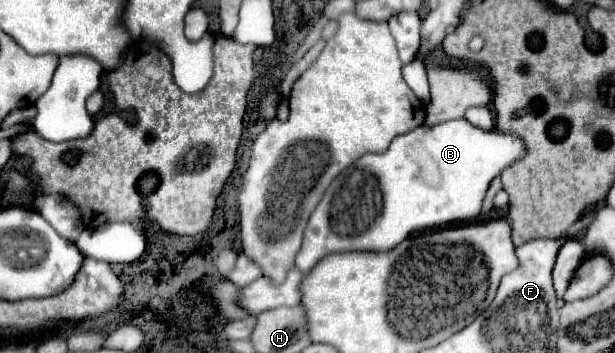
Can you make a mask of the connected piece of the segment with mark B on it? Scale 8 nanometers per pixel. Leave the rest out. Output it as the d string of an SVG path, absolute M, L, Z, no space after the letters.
M466 119L446 121L434 127L418 127L398 135L386 153L368 153L360 159L368 173L376 175L384 209L380 217L360 235L338 237L330 227L330 199L324 199L312 213L296 267L310 273L314 265L336 251L386 251L402 243L410 233L442 227L448 223L476 219L490 183L510 165L526 155L524 141L500 129L484 131Z

